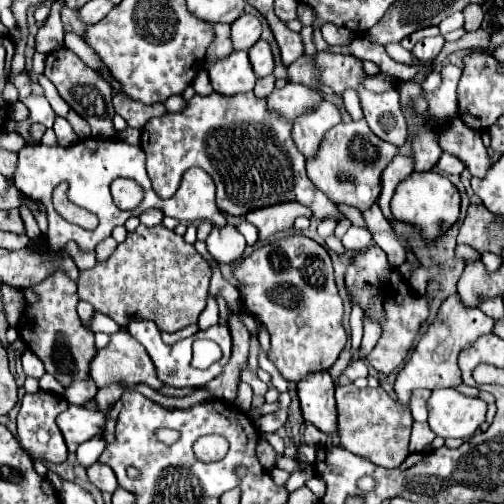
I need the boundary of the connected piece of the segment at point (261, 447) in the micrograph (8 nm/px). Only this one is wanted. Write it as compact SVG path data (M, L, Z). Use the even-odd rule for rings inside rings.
M263 439L257 443L257 457L259 457L261 465L263 465L267 471L271 471L271 469L275 467L275 457L277 457L277 453L275 453L273 447L271 447L267 441L263 441Z

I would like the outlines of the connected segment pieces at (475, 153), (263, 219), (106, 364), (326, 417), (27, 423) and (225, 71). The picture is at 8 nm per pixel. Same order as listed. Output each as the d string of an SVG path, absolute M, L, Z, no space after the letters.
M459 117L451 121L443 133L439 133L439 145L447 153L459 157L475 177L485 177L491 169L491 159L481 141L481 133L463 125Z
M291 201L291 203L279 203L279 205L255 209L247 213L247 221L259 229L259 239L267 239L279 231L289 229L299 215L311 217L311 209L303 207L297 201Z
M121 329L119 333L111 335L111 341L105 349L101 349L93 361L91 361L91 377L95 379L97 387L105 387L111 383L117 383L121 379L121 383L127 385L149 385L151 389L161 389L165 383L157 377L157 369L151 361L151 357L147 355L147 351L143 349L143 345L139 341L135 341L135 337L129 335L127 329Z
M327 371L311 373L307 379L297 383L301 411L305 421L311 421L319 431L333 435L337 433L337 407L335 407L335 385Z
M37 391L33 395L25 395L19 407L17 415L17 433L21 447L33 457L49 463L63 463L67 459L67 447L63 441L63 435L55 423L55 417L63 413L69 407L67 399L63 395L55 395L49 391Z
M233 51L231 55L211 63L211 67L207 67L207 73L213 89L223 95L251 91L257 81L247 51Z

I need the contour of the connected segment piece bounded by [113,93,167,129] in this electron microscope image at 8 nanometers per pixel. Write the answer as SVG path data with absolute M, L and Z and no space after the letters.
M115 93L115 95L113 95L113 105L115 105L115 111L117 111L117 113L127 121L127 125L133 127L133 129L143 129L143 125L145 125L149 119L167 113L161 103L145 105L145 103L139 103L139 101L129 99L125 93Z

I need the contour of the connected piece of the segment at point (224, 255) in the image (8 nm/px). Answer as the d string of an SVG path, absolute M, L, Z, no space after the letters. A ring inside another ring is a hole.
M229 223L223 227L213 227L207 237L207 249L219 263L233 263L241 259L245 245L245 237L237 231L235 225Z

